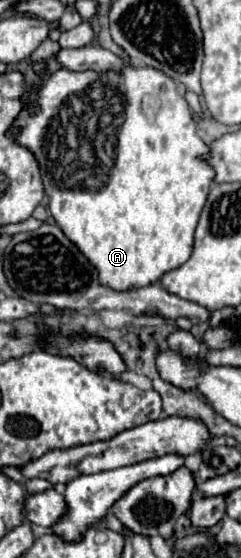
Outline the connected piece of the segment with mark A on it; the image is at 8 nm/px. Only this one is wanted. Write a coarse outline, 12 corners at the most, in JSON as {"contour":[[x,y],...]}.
{"contour":[[60,69],[18,143],[130,291],[192,255],[214,171],[174,81]]}

